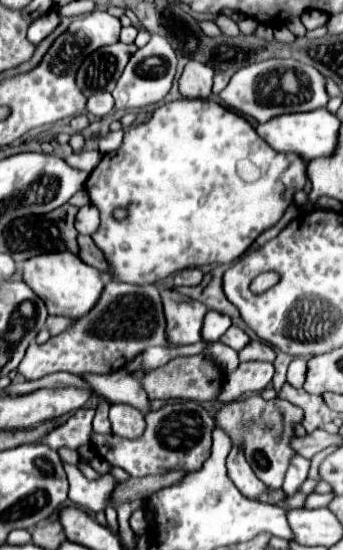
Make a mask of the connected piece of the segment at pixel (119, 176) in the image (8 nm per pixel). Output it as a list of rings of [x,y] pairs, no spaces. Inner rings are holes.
[[[167,102],[153,112],[149,122],[129,128],[121,148],[115,154],[105,154],[87,178],[87,194],[101,212],[101,226],[93,234],[93,240],[111,264],[109,276],[129,284],[153,284],[193,266],[229,264],[237,260],[265,228],[277,224],[285,208],[293,202],[295,190],[303,188],[305,170],[307,164],[299,156],[275,152],[243,116],[217,102]],[[197,140],[221,140],[221,176],[219,170],[211,172],[211,154],[207,154],[203,142],[197,146]],[[195,174],[205,176],[205,180],[199,184],[193,182]],[[117,208],[127,210],[127,218],[115,220],[113,212]]]

